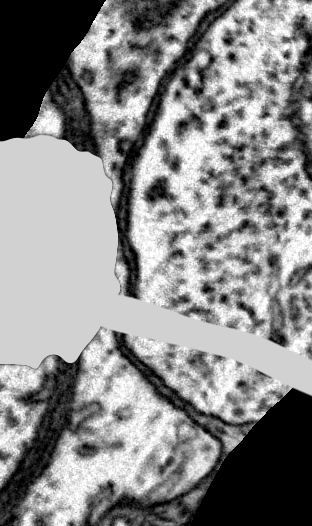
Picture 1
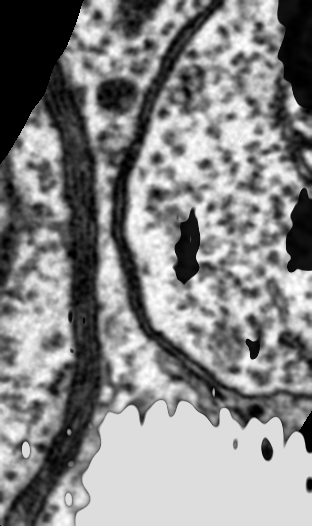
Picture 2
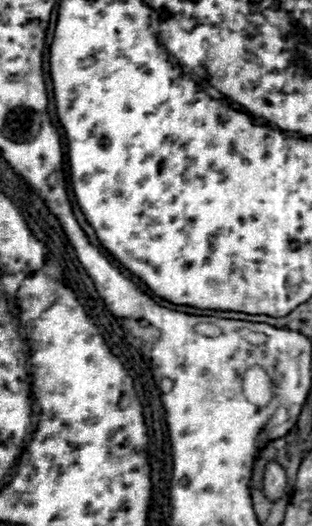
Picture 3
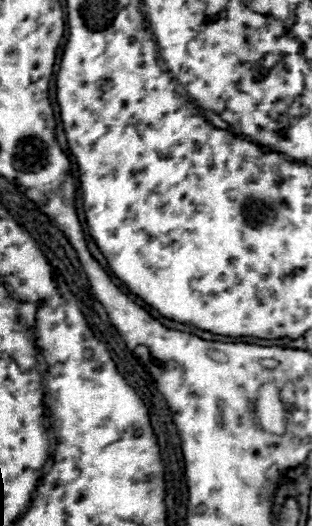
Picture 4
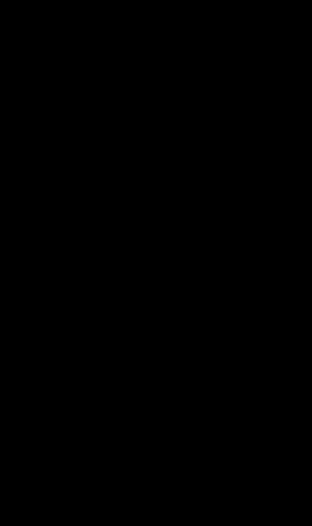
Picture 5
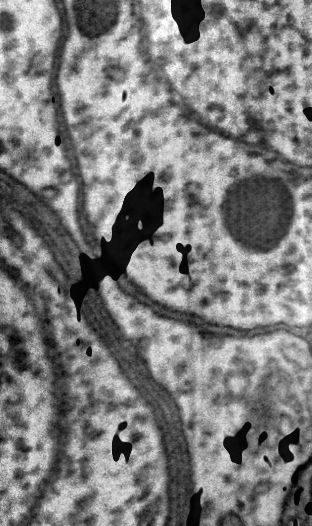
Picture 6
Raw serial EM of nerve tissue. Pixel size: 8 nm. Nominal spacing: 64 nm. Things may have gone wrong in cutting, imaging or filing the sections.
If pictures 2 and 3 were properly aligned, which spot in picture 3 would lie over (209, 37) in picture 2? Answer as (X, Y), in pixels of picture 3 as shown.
(71, 27)

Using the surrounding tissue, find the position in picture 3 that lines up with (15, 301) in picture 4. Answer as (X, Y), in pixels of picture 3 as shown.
(4, 272)

